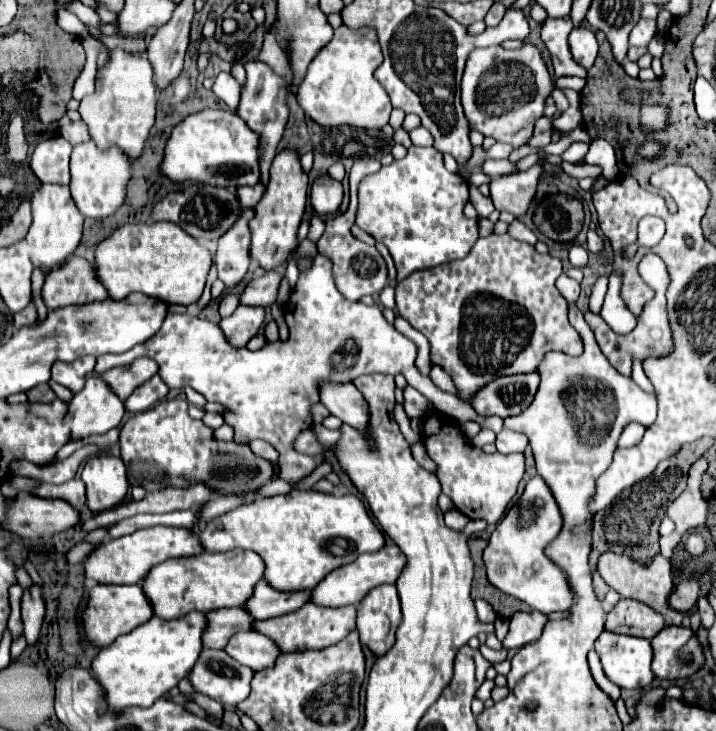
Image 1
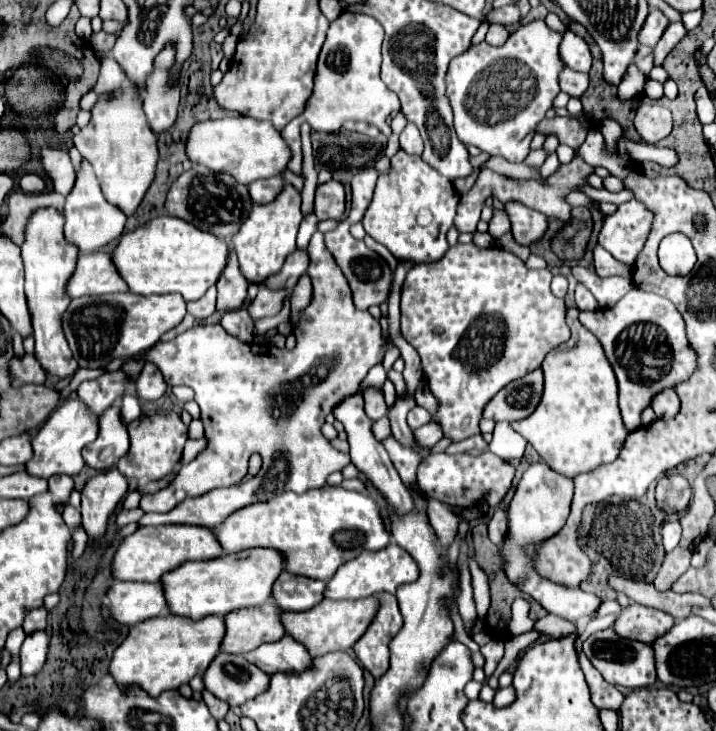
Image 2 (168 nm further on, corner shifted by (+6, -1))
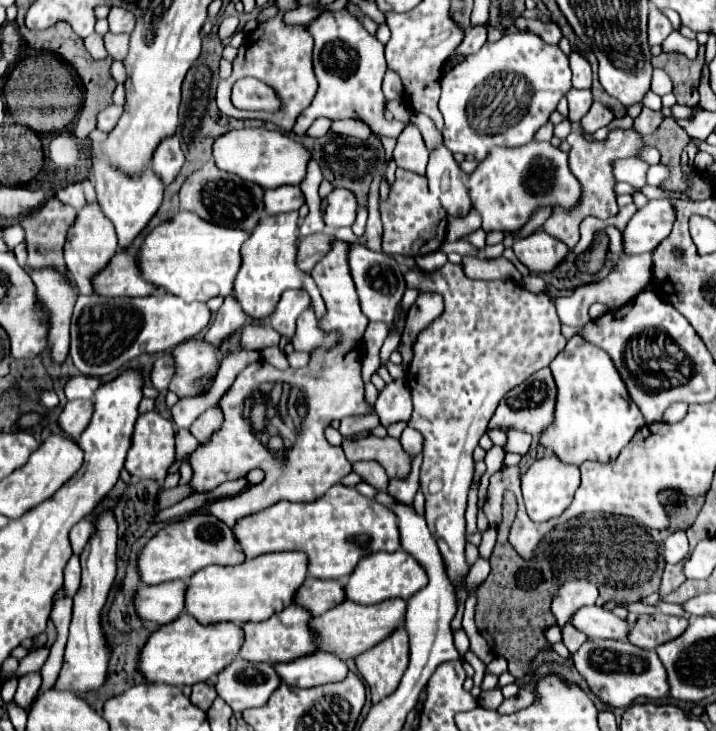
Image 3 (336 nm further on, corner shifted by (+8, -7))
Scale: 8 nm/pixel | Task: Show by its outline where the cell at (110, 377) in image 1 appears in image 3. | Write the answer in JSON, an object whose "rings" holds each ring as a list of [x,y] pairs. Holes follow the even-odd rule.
{"rings":[[[77,399],[77,401],[67,401],[57,423],[65,435],[77,439],[85,431],[89,419],[91,419],[91,401]]]}

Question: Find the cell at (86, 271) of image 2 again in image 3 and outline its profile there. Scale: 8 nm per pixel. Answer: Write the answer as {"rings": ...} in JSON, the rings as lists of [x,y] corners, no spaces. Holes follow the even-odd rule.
{"rings":[[[117,253],[95,277],[95,293],[105,297],[147,297],[155,291],[153,283],[141,279],[135,253]]]}

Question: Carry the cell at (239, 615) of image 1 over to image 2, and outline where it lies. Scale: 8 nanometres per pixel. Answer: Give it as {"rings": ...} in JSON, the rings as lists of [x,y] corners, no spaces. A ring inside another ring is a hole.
{"rings":[[[269,599],[265,605],[237,609],[225,615],[225,637],[221,641],[221,651],[225,653],[247,653],[261,643],[277,641],[285,635],[281,629],[277,605]]]}

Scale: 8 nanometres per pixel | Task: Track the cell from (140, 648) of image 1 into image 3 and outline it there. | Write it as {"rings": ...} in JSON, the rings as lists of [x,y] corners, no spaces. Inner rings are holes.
{"rings":[[[183,613],[179,619],[161,625],[141,651],[141,671],[149,681],[167,685],[195,685],[221,673],[239,655],[243,647],[243,627],[237,623],[201,625],[195,617]]]}

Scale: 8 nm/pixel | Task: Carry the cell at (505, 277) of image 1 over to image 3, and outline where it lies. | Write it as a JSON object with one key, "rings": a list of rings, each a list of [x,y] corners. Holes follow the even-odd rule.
{"rings":[[[447,263],[433,273],[409,269],[407,287],[435,291],[445,299],[443,315],[425,327],[413,345],[413,361],[407,373],[407,383],[413,397],[413,415],[409,425],[423,435],[425,457],[421,465],[421,491],[425,495],[427,527],[431,527],[431,535],[437,541],[451,585],[465,589],[469,573],[465,559],[465,505],[467,491],[473,481],[473,449],[487,431],[487,423],[501,397],[535,371],[547,367],[551,359],[555,359],[555,355],[565,347],[567,339],[561,335],[561,323],[549,297],[529,293],[513,281],[475,281],[465,277],[461,265]]]}

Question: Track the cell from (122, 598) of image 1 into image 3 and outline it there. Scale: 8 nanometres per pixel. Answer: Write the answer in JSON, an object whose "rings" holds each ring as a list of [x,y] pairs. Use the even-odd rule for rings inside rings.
{"rings":[[[171,581],[159,585],[145,585],[137,591],[137,613],[145,621],[155,621],[159,625],[171,623],[185,611],[185,581]]]}

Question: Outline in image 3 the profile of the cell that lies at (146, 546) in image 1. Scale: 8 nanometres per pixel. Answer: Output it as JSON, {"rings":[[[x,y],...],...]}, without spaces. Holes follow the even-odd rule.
{"rings":[[[187,515],[167,527],[163,527],[141,551],[137,565],[145,585],[165,583],[173,579],[189,581],[193,573],[209,565],[239,565],[245,561],[243,551],[237,547],[233,529],[215,515]]]}

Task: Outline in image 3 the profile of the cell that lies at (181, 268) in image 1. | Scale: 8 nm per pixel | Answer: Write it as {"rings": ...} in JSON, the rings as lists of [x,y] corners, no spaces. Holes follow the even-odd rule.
{"rings":[[[181,211],[147,235],[139,249],[139,269],[143,279],[167,293],[183,297],[187,303],[205,303],[217,295],[227,297],[233,291],[233,281],[241,265],[239,249],[247,237],[249,233],[243,229],[219,227],[191,211]]]}

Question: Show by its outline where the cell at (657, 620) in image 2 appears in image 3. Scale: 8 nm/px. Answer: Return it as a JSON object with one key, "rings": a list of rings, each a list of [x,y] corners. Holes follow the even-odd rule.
{"rings":[[[663,613],[641,615],[637,623],[631,627],[629,641],[641,649],[655,649],[675,637],[679,637],[687,629],[689,621],[683,617],[669,617]]]}

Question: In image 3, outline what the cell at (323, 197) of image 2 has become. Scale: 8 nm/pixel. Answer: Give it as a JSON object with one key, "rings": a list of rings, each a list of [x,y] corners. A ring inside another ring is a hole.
{"rings":[[[333,189],[323,199],[323,221],[329,229],[351,227],[357,217],[357,199],[349,189]]]}

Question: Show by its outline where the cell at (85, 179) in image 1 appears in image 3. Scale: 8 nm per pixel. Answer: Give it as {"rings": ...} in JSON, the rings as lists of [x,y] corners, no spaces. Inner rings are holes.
{"rings":[[[97,203],[85,205],[79,211],[75,227],[71,229],[71,235],[67,235],[67,243],[65,243],[65,263],[79,287],[81,295],[93,295],[91,279],[107,267],[107,263],[111,261],[111,257],[115,253],[117,253],[117,235],[113,231],[111,223],[107,223],[107,219],[103,219],[103,213],[99,211]]]}

